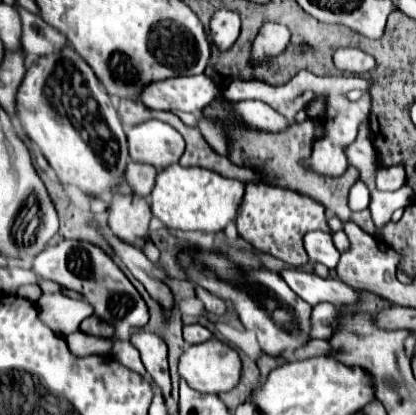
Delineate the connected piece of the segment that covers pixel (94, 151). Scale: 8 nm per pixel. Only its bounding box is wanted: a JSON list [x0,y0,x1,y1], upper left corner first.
[17,45,129,195]

